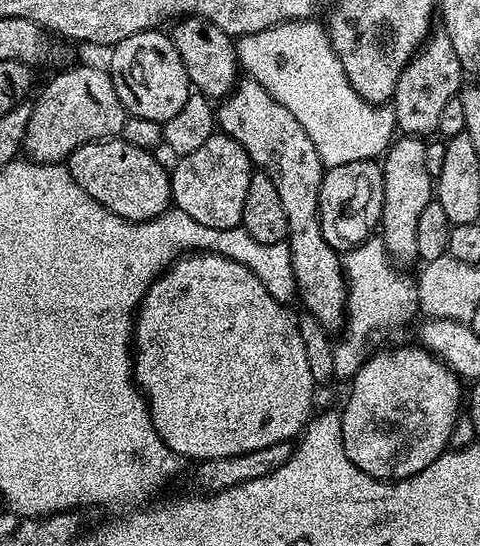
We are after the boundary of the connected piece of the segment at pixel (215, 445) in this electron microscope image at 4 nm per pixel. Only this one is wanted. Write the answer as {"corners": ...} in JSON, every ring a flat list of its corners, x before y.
{"corners":[[187,253,175,260,145,294,133,316,133,379,146,404,151,424,161,437,161,441,175,455,184,460,202,461,213,457,233,457,241,453,251,453,253,449,265,449,265,445,275,445,294,440,312,418,311,398,317,384,309,373,309,361,305,357,305,345,296,320,267,292,260,276,254,275,247,267,224,255,214,253]]}

